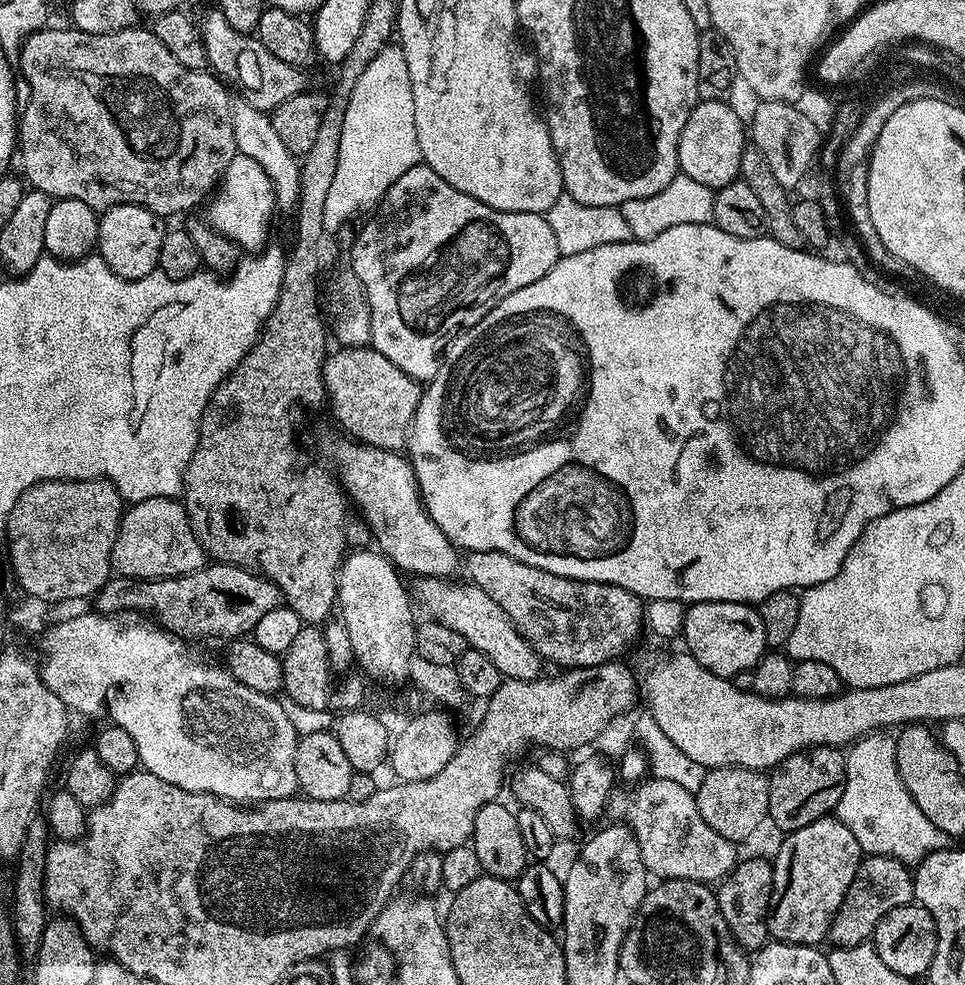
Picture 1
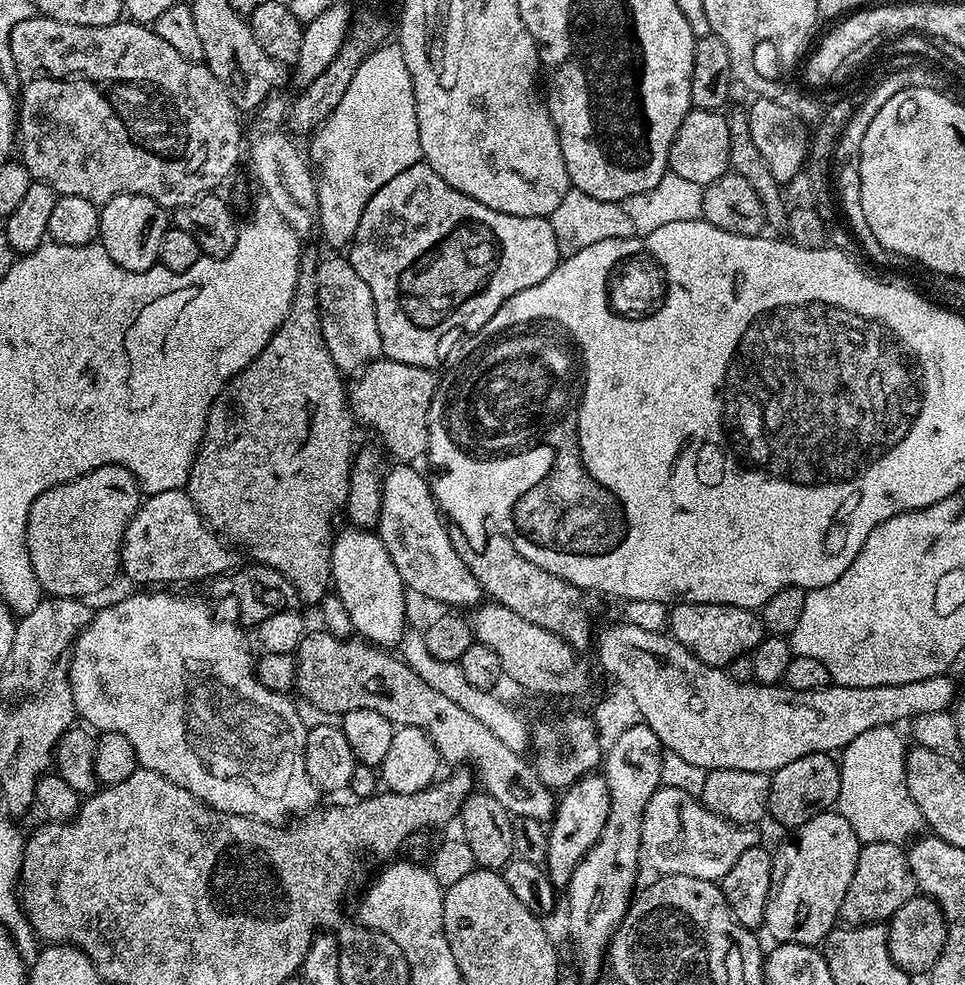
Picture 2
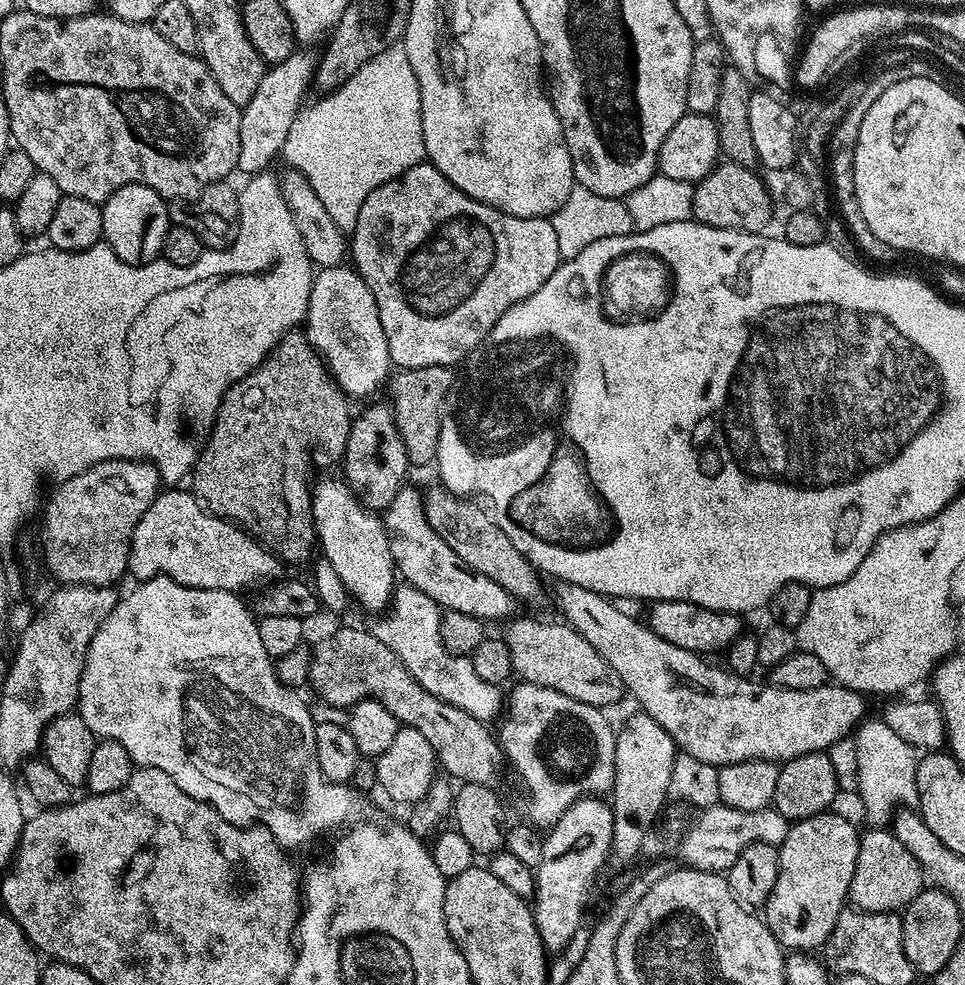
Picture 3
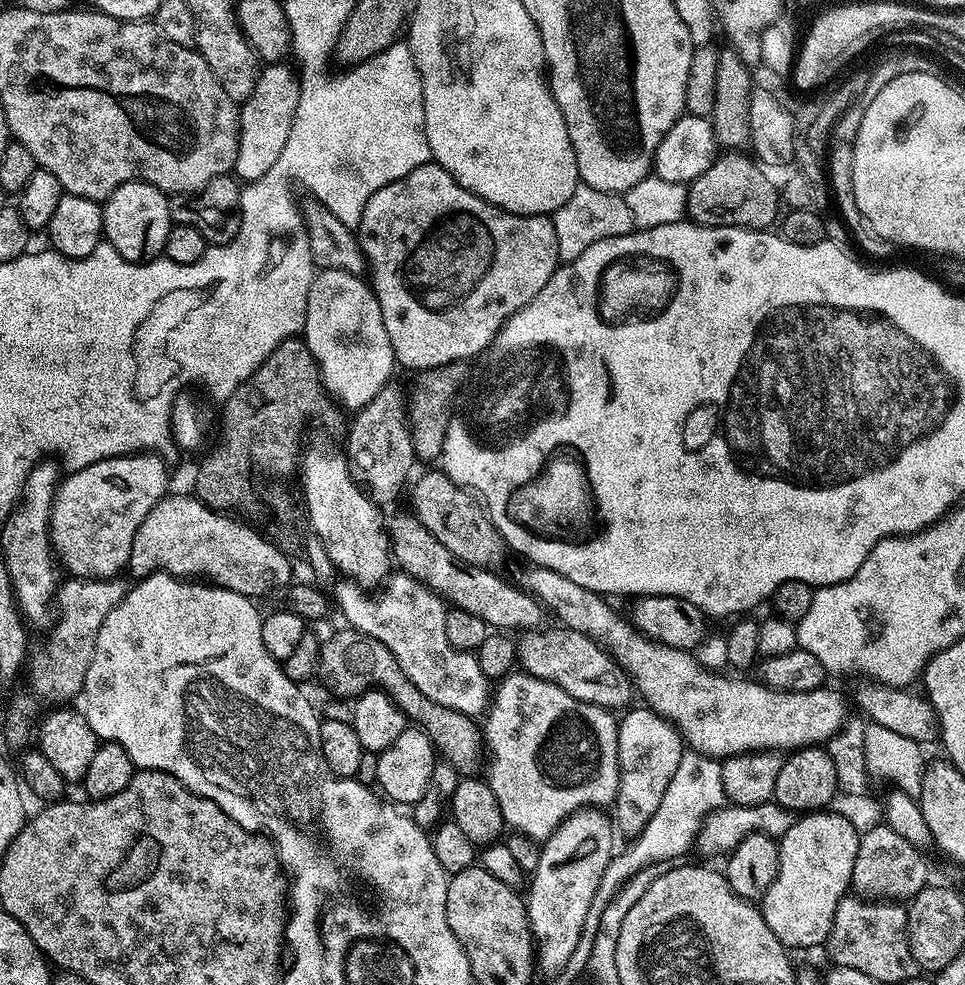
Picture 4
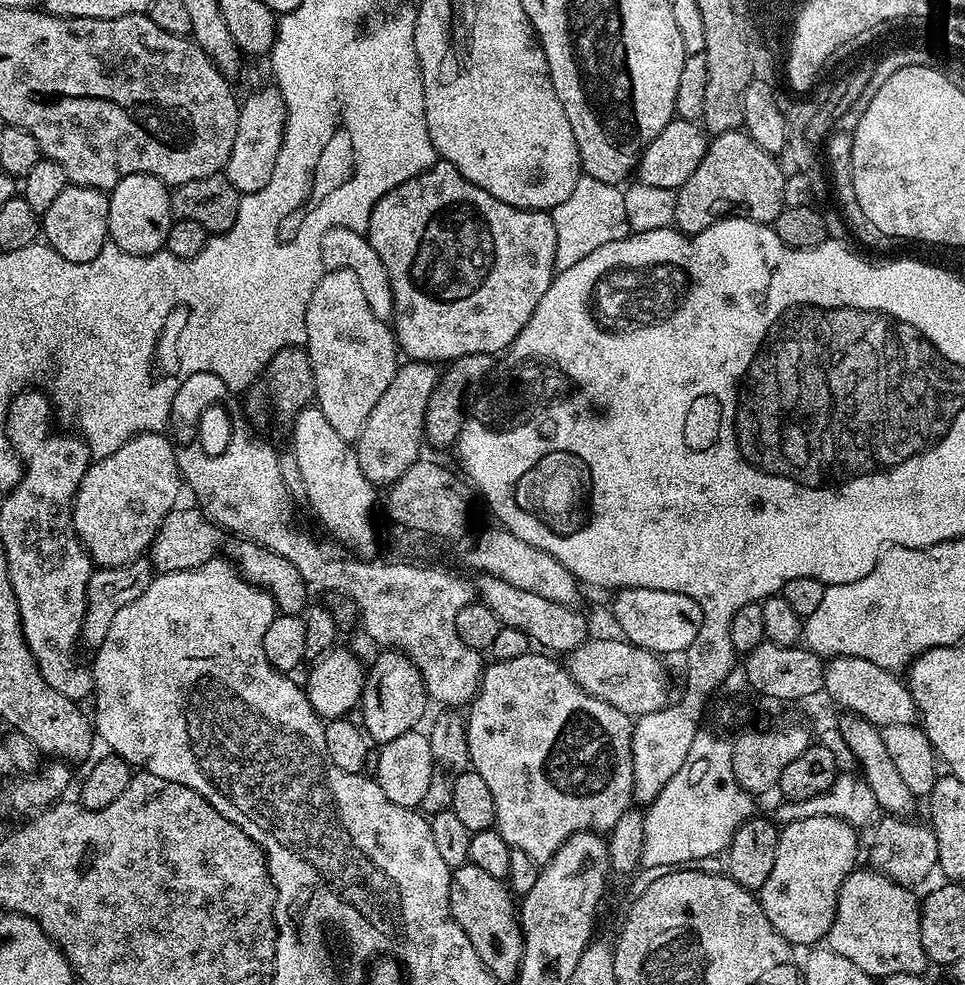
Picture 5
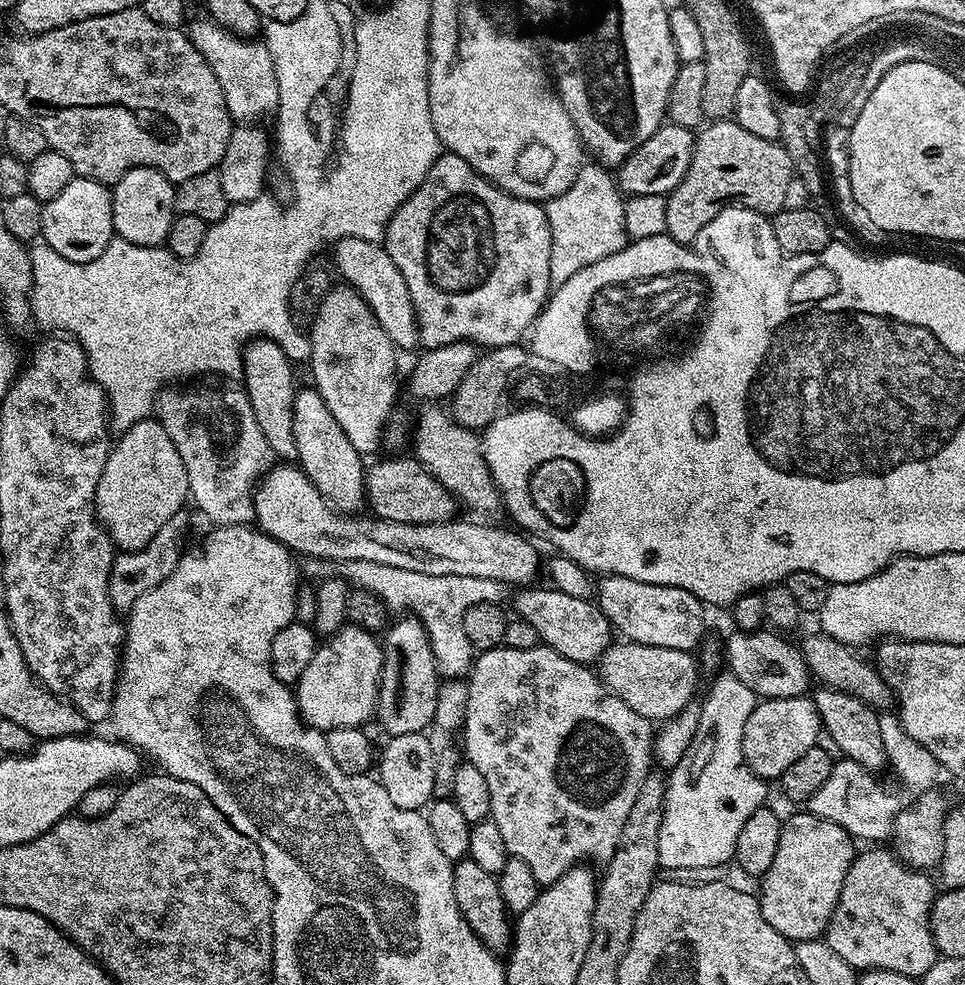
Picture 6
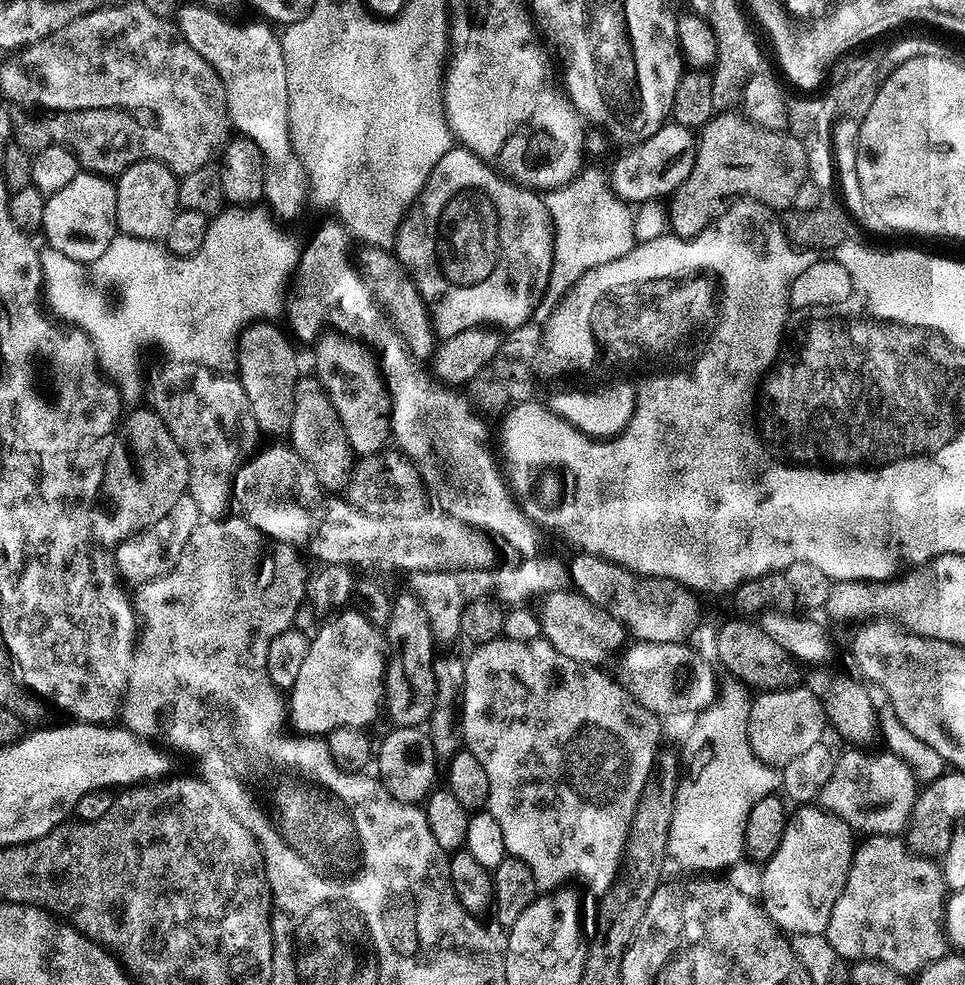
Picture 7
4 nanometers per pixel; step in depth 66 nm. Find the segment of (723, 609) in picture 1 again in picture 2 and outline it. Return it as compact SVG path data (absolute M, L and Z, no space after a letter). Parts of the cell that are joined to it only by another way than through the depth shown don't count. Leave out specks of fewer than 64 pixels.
M678 604L671 609L667 627L671 636L682 646L686 646L690 654L715 668L724 668L739 656L751 653L766 635L763 619L753 609L740 608L737 604Z

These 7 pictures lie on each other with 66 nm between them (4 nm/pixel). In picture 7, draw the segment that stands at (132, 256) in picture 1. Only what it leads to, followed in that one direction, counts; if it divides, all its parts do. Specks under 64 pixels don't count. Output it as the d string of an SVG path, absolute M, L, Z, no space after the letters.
M140 160L120 173L116 185L116 227L123 235L159 241L178 211L178 178L161 160Z

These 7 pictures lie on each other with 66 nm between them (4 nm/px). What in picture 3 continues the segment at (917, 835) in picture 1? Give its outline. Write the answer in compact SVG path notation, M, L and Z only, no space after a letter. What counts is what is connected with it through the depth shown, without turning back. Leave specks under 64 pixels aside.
M867 719L863 721L855 731L855 744L858 753L858 790L857 795L862 802L867 818L872 822L873 827L885 825L893 816L894 809L900 805L910 806L917 800L917 762L919 760L917 749L906 742L904 738L895 734L890 726L886 726L883 720Z

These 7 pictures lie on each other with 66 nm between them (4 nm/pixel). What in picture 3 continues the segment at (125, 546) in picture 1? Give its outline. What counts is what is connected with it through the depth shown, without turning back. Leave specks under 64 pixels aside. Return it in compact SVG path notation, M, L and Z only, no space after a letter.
M180 490L161 491L146 514L138 518L138 526L134 526L134 534L128 547L127 571L129 577L133 576L133 581L143 582L153 580L155 576L169 576L171 580L187 588L217 588L240 594L243 593L243 588L256 590L281 579L282 561L275 552L268 551L231 520L222 520L209 512L191 491L176 491Z

